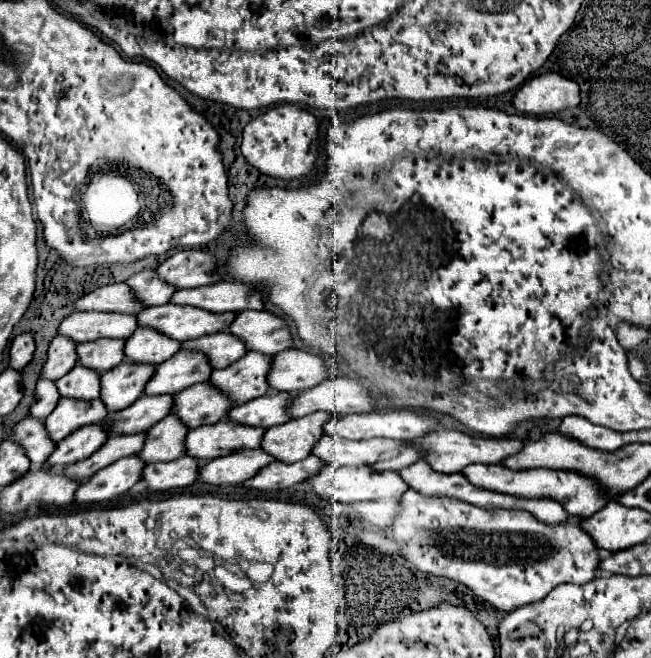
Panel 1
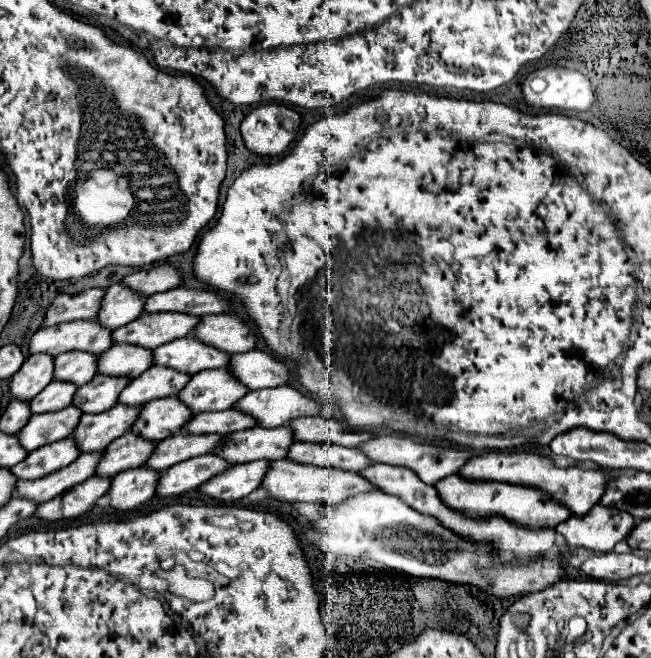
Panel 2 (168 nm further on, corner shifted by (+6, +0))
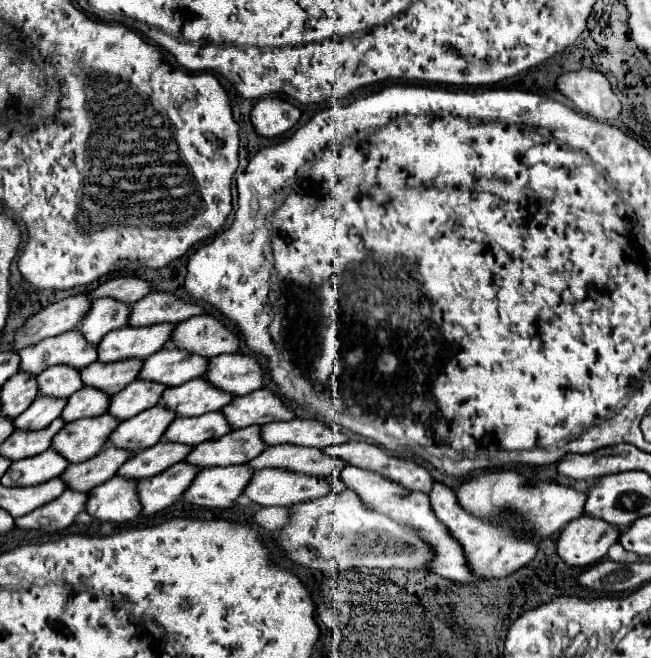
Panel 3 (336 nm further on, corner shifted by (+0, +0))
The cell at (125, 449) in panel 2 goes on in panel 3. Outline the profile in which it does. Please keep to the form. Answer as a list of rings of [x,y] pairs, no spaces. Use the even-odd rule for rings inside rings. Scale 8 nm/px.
[[[105,448],[97,456],[81,462],[69,464],[61,474],[61,480],[69,490],[75,492],[91,492],[95,486],[107,482],[115,476],[117,468],[131,456],[131,452],[121,448]]]

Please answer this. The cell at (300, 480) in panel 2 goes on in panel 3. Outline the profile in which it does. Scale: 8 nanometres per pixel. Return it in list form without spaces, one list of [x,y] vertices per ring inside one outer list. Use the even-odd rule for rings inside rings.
[[[265,468],[253,472],[249,484],[243,490],[243,496],[259,506],[293,506],[301,500],[313,500],[333,490],[343,490],[343,486],[335,486],[329,478],[309,478],[293,472]]]

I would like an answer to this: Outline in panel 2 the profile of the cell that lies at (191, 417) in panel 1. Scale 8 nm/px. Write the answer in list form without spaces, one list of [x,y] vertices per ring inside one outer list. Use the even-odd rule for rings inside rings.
[[[177,396],[159,398],[143,406],[131,430],[139,432],[147,440],[159,442],[171,434],[179,434],[191,418],[193,410],[189,410]]]

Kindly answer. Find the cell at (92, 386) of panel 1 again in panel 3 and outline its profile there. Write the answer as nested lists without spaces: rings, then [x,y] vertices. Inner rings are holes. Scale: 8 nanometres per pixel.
[[[37,396],[33,404],[13,420],[15,430],[43,430],[55,418],[61,416],[65,400],[51,400],[49,396]]]

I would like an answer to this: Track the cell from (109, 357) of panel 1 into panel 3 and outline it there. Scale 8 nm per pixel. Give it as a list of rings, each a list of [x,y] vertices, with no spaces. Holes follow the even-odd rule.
[[[53,366],[41,372],[41,376],[37,376],[37,386],[41,396],[51,398],[69,398],[73,392],[83,388],[79,372],[69,366]]]

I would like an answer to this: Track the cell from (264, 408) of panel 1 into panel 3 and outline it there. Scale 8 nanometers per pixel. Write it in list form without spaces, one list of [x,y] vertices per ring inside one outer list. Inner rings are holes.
[[[209,412],[195,418],[177,416],[169,428],[165,430],[165,440],[179,442],[187,446],[197,446],[205,440],[213,440],[217,436],[225,436],[229,432],[229,424],[221,412]]]

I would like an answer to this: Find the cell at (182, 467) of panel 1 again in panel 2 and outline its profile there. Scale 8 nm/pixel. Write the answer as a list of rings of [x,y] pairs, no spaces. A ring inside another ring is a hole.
[[[133,468],[113,476],[111,480],[111,506],[117,510],[133,510],[139,504],[155,496],[155,484],[159,484],[161,472],[149,472],[149,468]]]

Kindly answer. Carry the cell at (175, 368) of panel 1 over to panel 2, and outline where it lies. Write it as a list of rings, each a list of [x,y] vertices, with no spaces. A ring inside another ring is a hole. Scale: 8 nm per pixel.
[[[151,366],[139,378],[133,378],[127,384],[127,388],[119,396],[119,402],[129,406],[139,406],[157,398],[177,396],[181,388],[185,388],[189,378],[191,376],[183,376],[181,372],[171,372],[171,368]]]

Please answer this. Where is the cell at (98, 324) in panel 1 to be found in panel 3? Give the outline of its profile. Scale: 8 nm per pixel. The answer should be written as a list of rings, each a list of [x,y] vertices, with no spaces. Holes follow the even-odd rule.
[[[69,330],[61,336],[43,340],[37,346],[23,348],[21,356],[21,370],[33,376],[41,374],[49,366],[67,364],[77,370],[89,366],[97,360],[97,346],[89,344],[77,330]]]

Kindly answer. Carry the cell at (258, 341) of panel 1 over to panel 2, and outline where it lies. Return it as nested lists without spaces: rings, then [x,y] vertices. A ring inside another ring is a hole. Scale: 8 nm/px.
[[[217,314],[203,316],[193,330],[195,338],[215,346],[227,354],[241,354],[255,348],[255,332],[243,322],[239,314]]]

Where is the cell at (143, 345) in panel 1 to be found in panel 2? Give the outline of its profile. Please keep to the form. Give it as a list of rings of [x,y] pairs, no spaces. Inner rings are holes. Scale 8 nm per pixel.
[[[113,344],[99,356],[99,374],[137,378],[151,368],[151,350],[135,344]]]

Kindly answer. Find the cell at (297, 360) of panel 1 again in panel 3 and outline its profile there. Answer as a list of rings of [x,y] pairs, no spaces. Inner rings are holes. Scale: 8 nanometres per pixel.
[[[241,352],[221,354],[209,360],[203,378],[221,392],[233,396],[245,396],[247,392],[259,390],[263,386],[263,370],[259,362],[253,356]]]

